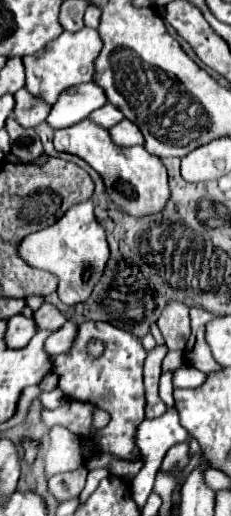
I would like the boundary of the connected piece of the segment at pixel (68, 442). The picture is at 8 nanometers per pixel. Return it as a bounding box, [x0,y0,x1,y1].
[44,426,84,478]

